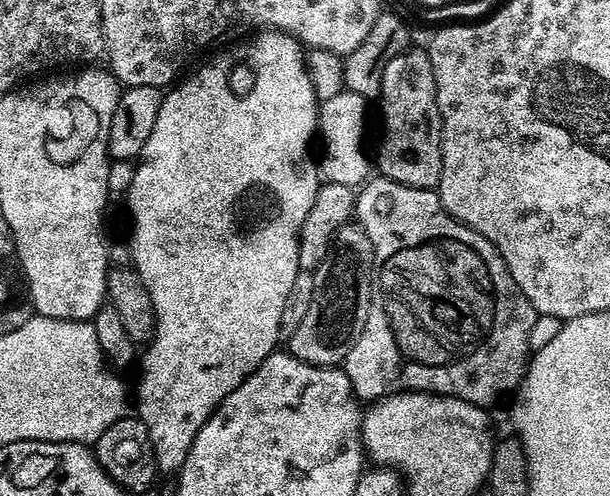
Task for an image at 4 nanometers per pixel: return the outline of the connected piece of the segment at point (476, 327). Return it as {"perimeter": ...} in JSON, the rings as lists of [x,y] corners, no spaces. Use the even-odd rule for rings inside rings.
{"perimeter":[[[374,176],[357,191],[353,217],[357,225],[366,232],[372,246],[372,281],[370,284],[370,311],[368,320],[364,320],[364,332],[356,335],[354,343],[344,363],[348,380],[352,384],[355,395],[359,399],[377,400],[388,394],[396,394],[399,390],[424,390],[436,394],[451,394],[454,398],[468,400],[483,408],[490,408],[493,402],[498,402],[506,393],[517,391],[522,384],[522,376],[526,372],[528,359],[532,354],[530,337],[534,334],[534,305],[520,292],[520,288],[512,280],[500,252],[484,236],[465,226],[453,218],[442,207],[437,189],[421,190],[393,182],[391,178]]]}

